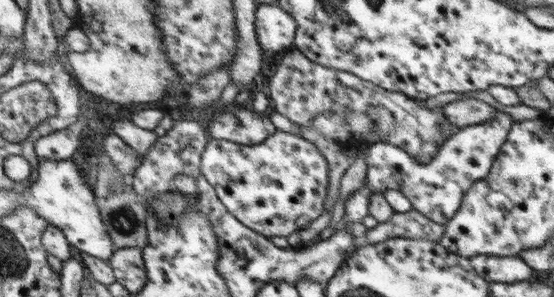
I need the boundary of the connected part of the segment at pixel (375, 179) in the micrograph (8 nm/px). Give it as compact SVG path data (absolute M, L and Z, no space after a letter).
M497 111L483 123L457 129L445 140L429 164L416 163L401 147L383 142L371 144L364 151L364 155L367 155L364 160L367 165L366 187L353 193L345 202L345 216L338 229L343 229L346 223L361 223L363 217L370 215L372 196L391 189L405 195L411 208L420 215L432 223L446 226L461 208L465 193L472 187L472 183L485 178L491 167L494 167L494 161L512 125L509 114Z

